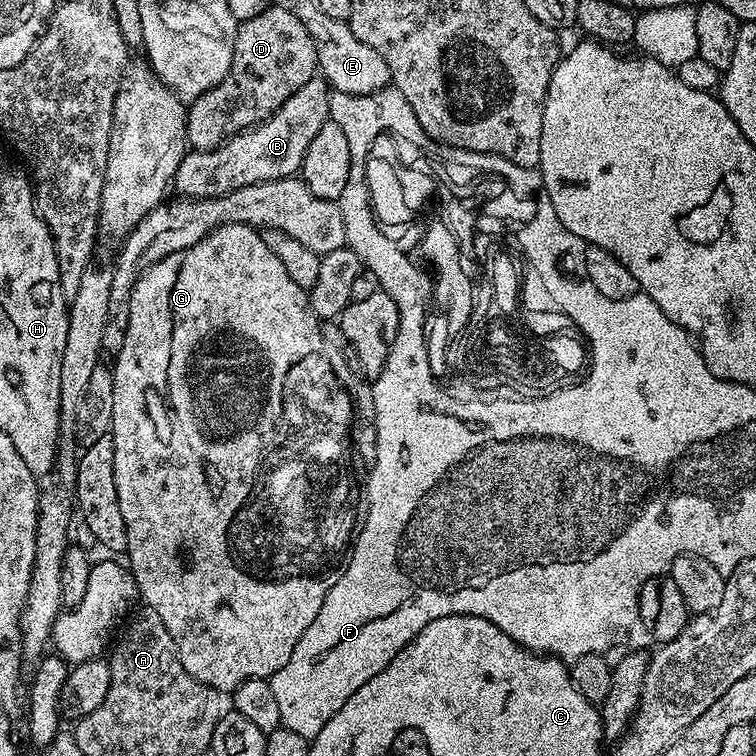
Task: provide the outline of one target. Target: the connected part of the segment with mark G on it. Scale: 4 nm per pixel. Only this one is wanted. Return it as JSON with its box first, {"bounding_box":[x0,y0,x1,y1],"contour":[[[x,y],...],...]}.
{"bounding_box":[110,224,362,693],"contour":[[[249,224],[222,226],[214,230],[202,242],[182,250],[178,254],[170,254],[162,258],[156,265],[146,269],[137,280],[133,294],[130,296],[129,320],[122,328],[124,341],[120,344],[120,353],[116,356],[116,364],[111,365],[112,381],[114,382],[114,406],[110,413],[112,429],[110,435],[114,442],[114,486],[118,486],[118,506],[122,506],[122,522],[126,522],[126,538],[128,539],[127,563],[133,579],[136,580],[139,599],[149,608],[153,608],[162,618],[162,626],[170,634],[176,652],[180,655],[182,666],[199,684],[220,689],[221,693],[231,693],[242,682],[247,680],[263,680],[271,678],[275,672],[282,670],[286,662],[290,662],[290,654],[294,654],[294,646],[298,646],[298,638],[306,634],[310,622],[318,618],[318,610],[322,610],[322,602],[329,590],[336,585],[338,578],[346,570],[348,560],[352,556],[352,546],[356,543],[356,533],[362,523],[361,513],[356,513],[356,488],[352,485],[352,468],[348,465],[348,448],[350,452],[350,437],[354,423],[352,403],[346,390],[338,382],[334,370],[330,370],[330,362],[324,353],[324,339],[320,336],[321,320],[314,314],[308,301],[308,292],[290,274],[286,274],[286,266],[274,258],[270,246],[266,246],[263,235]]]}

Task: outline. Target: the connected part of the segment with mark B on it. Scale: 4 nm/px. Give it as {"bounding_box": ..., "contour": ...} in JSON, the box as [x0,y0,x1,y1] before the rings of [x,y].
{"bounding_box":[174,78,332,198],"contour":[[[313,78],[302,86],[268,120],[233,136],[231,140],[219,144],[217,148],[208,148],[204,152],[185,151],[182,162],[176,171],[174,188],[184,198],[210,198],[238,190],[247,184],[262,184],[270,180],[285,180],[287,176],[296,176],[304,164],[306,150],[310,142],[318,135],[318,130],[330,117],[328,107],[332,97],[330,85],[323,78]]]}

